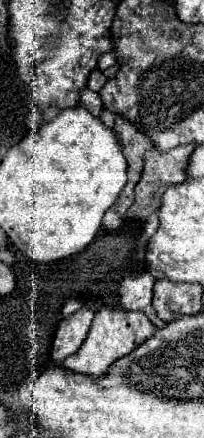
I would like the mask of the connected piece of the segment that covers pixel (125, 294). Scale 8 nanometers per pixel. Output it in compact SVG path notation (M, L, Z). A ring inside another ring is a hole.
M141 272L139 276L125 278L119 286L119 300L125 310L141 310L157 328L163 328L165 322L157 316L151 304L153 284L155 284L155 278L149 272Z

